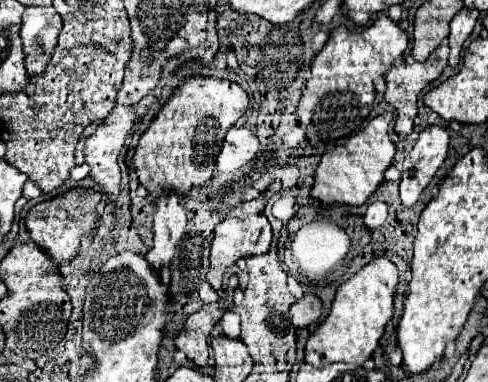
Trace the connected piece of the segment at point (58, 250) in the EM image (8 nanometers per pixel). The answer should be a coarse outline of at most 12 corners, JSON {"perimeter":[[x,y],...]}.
{"perimeter":[[71,189],[35,205],[31,239],[53,263],[73,259],[101,193]]}

